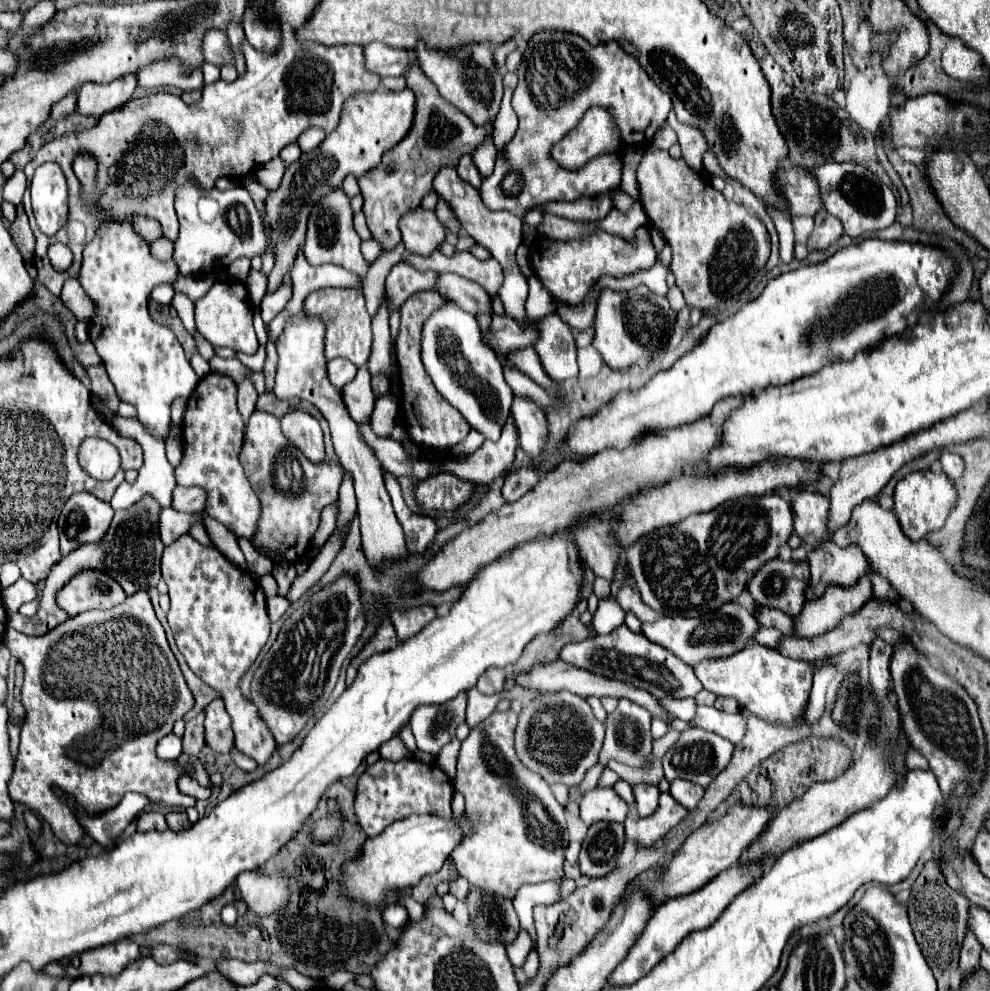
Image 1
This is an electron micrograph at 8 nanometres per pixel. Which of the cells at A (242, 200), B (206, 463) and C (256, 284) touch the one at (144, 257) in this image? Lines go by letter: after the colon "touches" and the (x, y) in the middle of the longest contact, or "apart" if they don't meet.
A: touches (176, 265)
B: touches (194, 388)
C: apart

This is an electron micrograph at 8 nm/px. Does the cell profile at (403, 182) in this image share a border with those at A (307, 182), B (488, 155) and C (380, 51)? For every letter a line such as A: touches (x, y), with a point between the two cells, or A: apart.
A: touches (402, 138)
B: touches (481, 142)
C: touches (408, 66)

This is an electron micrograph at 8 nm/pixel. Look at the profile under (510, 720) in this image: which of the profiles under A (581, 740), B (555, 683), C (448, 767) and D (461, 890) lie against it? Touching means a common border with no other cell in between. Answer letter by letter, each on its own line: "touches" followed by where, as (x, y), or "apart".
A: touches (520, 758)
B: apart
C: touches (456, 761)
D: touches (467, 879)

